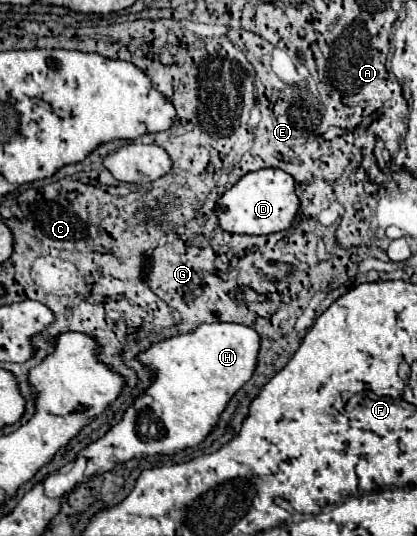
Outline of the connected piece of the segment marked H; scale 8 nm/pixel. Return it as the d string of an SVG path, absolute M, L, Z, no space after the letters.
M201 324L195 332L173 336L139 354L139 360L155 372L155 382L135 400L135 408L129 408L119 424L79 454L87 458L85 480L131 458L177 454L201 444L217 426L227 402L253 376L259 348L261 336L251 326Z

